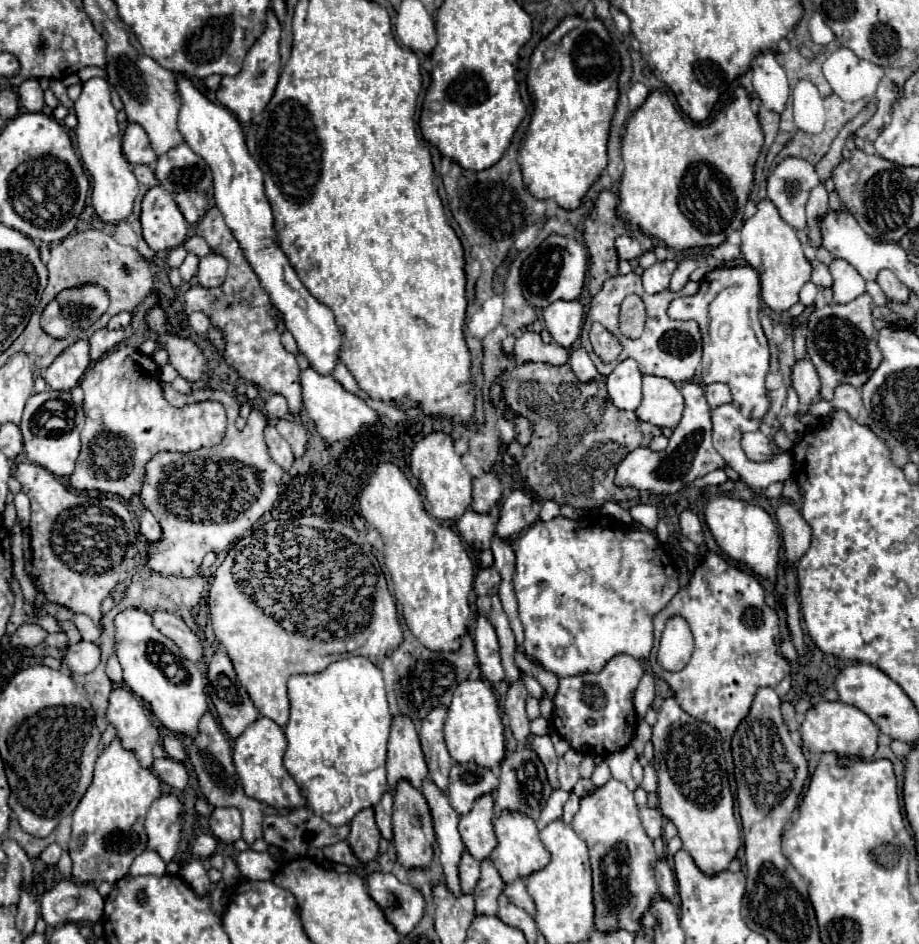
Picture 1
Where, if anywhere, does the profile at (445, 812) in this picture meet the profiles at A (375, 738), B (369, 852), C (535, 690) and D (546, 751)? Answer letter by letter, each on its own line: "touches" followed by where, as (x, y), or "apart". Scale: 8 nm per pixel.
A: apart
B: apart
C: apart
D: apart

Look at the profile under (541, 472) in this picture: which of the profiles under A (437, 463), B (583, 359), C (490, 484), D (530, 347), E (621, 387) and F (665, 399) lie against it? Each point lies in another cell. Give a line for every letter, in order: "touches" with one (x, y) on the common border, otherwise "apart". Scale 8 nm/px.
A: apart
B: touches (578, 378)
C: apart
D: touches (545, 362)
E: touches (612, 400)
F: touches (646, 421)

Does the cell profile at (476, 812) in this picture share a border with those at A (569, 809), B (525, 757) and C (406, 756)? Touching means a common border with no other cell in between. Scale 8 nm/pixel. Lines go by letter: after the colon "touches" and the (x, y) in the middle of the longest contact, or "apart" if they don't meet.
A: apart
B: touches (493, 804)
C: apart

